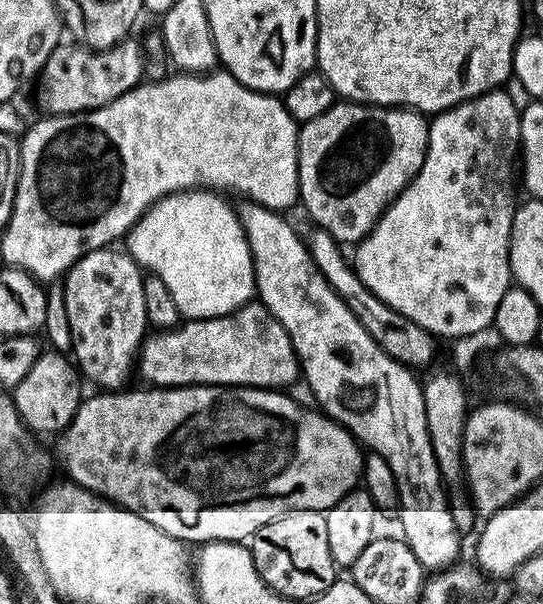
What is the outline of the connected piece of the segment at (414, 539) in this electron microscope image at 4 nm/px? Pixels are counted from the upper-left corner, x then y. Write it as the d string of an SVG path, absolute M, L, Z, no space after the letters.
M242 201L236 207L237 219L245 233L245 246L253 257L253 285L256 297L261 305L266 306L283 324L287 336L297 353L300 373L303 382L309 385L313 398L321 413L332 418L334 422L344 426L362 447L385 461L387 468L397 481L397 506L401 510L400 537L415 552L415 560L426 572L440 572L458 561L457 553L461 550L461 538L457 525L453 520L451 500L445 496L446 483L439 472L439 464L435 460L435 452L431 448L431 436L427 428L427 412L425 411L425 391L422 383L412 369L396 362L355 320L351 308L327 284L323 272L311 260L311 252L306 239L293 231L291 223L285 219L284 213L268 210L258 202Z

